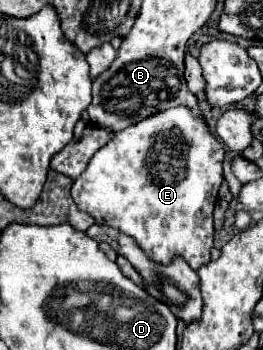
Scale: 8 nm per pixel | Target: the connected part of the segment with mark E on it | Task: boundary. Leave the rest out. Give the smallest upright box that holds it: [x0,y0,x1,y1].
[71,106,225,270]

